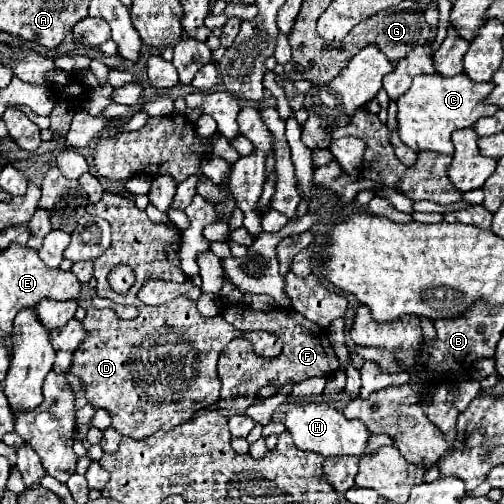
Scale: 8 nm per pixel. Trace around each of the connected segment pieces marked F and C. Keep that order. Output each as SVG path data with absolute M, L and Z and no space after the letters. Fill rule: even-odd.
M292 309L274 311L274 317L274 333L284 341L284 351L280 357L262 359L252 351L252 347L226 347L226 351L222 351L218 359L218 377L222 383L218 400L220 409L242 413L248 405L258 401L255 395L258 387L274 385L280 391L290 381L300 383L310 377L328 377L338 371L338 357L332 343L328 341L326 331L320 325L308 321L304 315Z
M418 75L412 87L396 101L398 105L398 135L412 151L434 151L440 155L452 155L450 141L452 131L472 127L480 117L496 113L496 107L486 105L486 97L492 91L492 83L476 83L466 75L454 75L452 79L440 79L440 75Z

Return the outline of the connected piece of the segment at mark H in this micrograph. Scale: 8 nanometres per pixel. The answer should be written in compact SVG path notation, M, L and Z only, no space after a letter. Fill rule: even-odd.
M308 403L308 405L298 405L294 409L290 409L286 413L286 429L290 431L290 435L294 437L296 447L304 449L304 451L314 451L320 453L324 457L342 457L342 455L354 455L360 457L366 451L366 443L368 443L368 429L364 427L364 423L360 423L358 419L348 421L340 411L328 407L326 403Z

